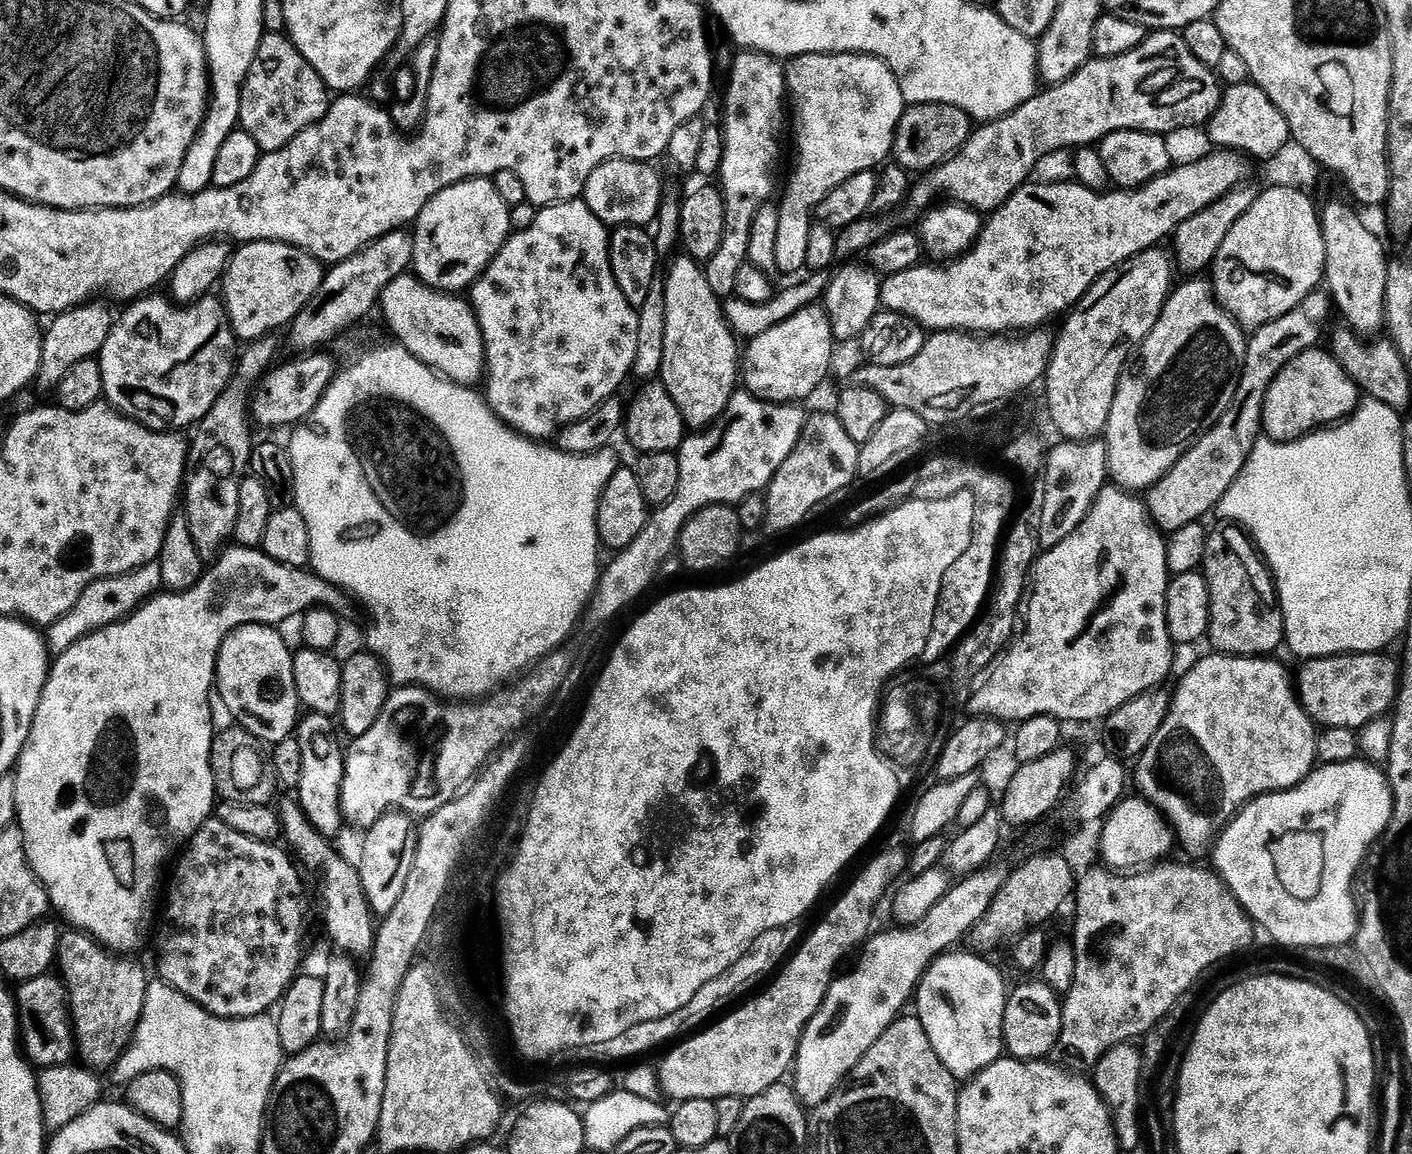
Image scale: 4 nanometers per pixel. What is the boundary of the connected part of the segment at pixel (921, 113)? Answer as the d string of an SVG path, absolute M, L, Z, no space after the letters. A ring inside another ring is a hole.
M913 104L905 107L896 127L891 159L909 174L926 174L946 163L955 152L960 152L974 131L974 121L958 106L949 104Z

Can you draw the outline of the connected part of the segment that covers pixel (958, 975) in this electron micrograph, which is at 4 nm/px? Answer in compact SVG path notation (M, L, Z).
M952 950L933 960L923 980L914 993L915 1015L926 1030L926 1038L930 1038L930 1046L934 1046L934 1054L942 1058L942 1066L950 1070L957 1081L964 1082L986 1070L996 1060L1005 1055L1004 1015L1008 1005L1009 985L1004 985L1004 976L991 964L991 959L980 954L967 956L960 950Z

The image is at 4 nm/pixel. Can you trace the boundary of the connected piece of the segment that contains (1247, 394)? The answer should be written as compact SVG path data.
M1317 290L1302 298L1290 314L1282 314L1282 318L1251 333L1248 353L1240 369L1240 382L1226 414L1222 414L1215 426L1201 436L1185 456L1178 458L1171 470L1147 493L1148 513L1161 533L1171 534L1182 530L1182 526L1201 523L1205 519L1203 516L1219 505L1226 490L1230 490L1246 466L1256 441L1261 439L1268 387L1294 357L1321 343L1320 331L1327 326L1331 316L1334 316L1332 297L1327 291Z

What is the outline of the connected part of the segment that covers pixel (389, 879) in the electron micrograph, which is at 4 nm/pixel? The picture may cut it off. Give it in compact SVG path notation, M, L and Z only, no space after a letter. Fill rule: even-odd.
M390 810L369 827L363 836L364 842L360 844L361 862L358 865L362 878L363 892L367 902L372 908L373 915L385 918L391 914L398 904L406 881L414 864L417 852L418 836L414 833L413 821L407 813L399 810Z

